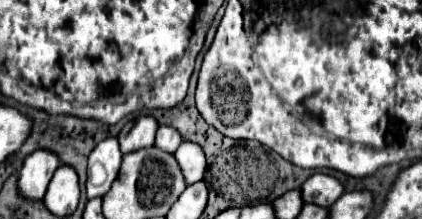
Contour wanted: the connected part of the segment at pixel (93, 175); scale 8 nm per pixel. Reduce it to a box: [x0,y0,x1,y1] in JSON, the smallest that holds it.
[86,137,122,199]

